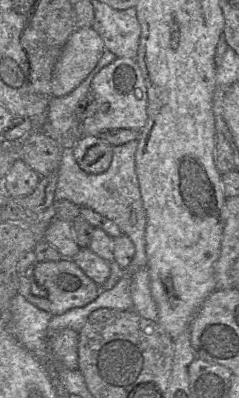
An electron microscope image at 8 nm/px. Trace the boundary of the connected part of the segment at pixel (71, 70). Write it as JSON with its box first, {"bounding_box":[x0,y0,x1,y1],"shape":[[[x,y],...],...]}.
{"bounding_box":[51,27,104,97],"shape":[[[91,27],[74,32],[66,42],[55,64],[51,90],[54,97],[63,97],[77,88],[96,67],[104,52],[104,42]]]}

